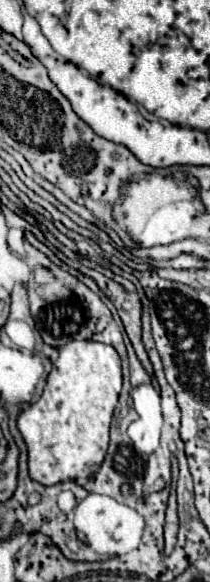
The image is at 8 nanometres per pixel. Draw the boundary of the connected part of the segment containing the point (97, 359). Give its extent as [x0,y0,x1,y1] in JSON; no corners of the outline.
[17,341,121,485]

